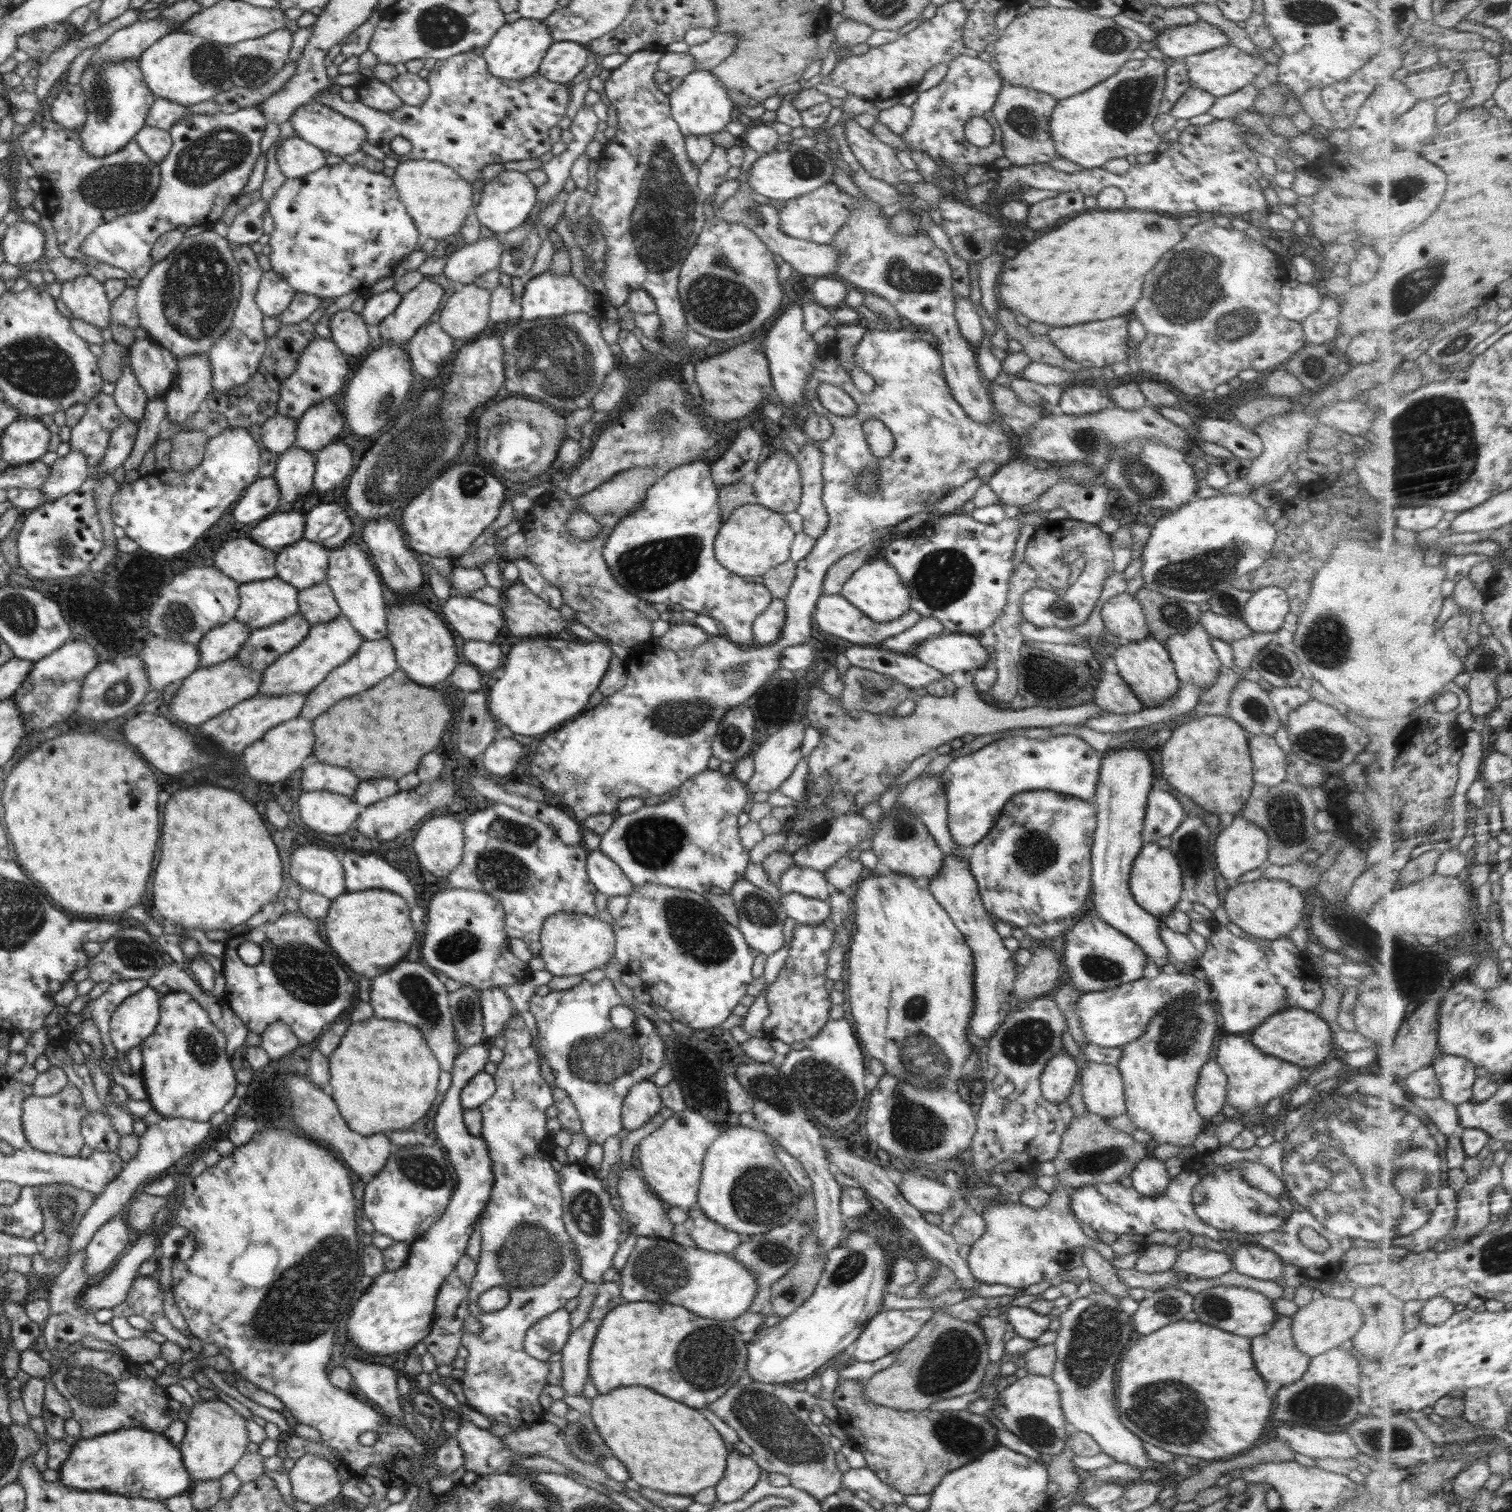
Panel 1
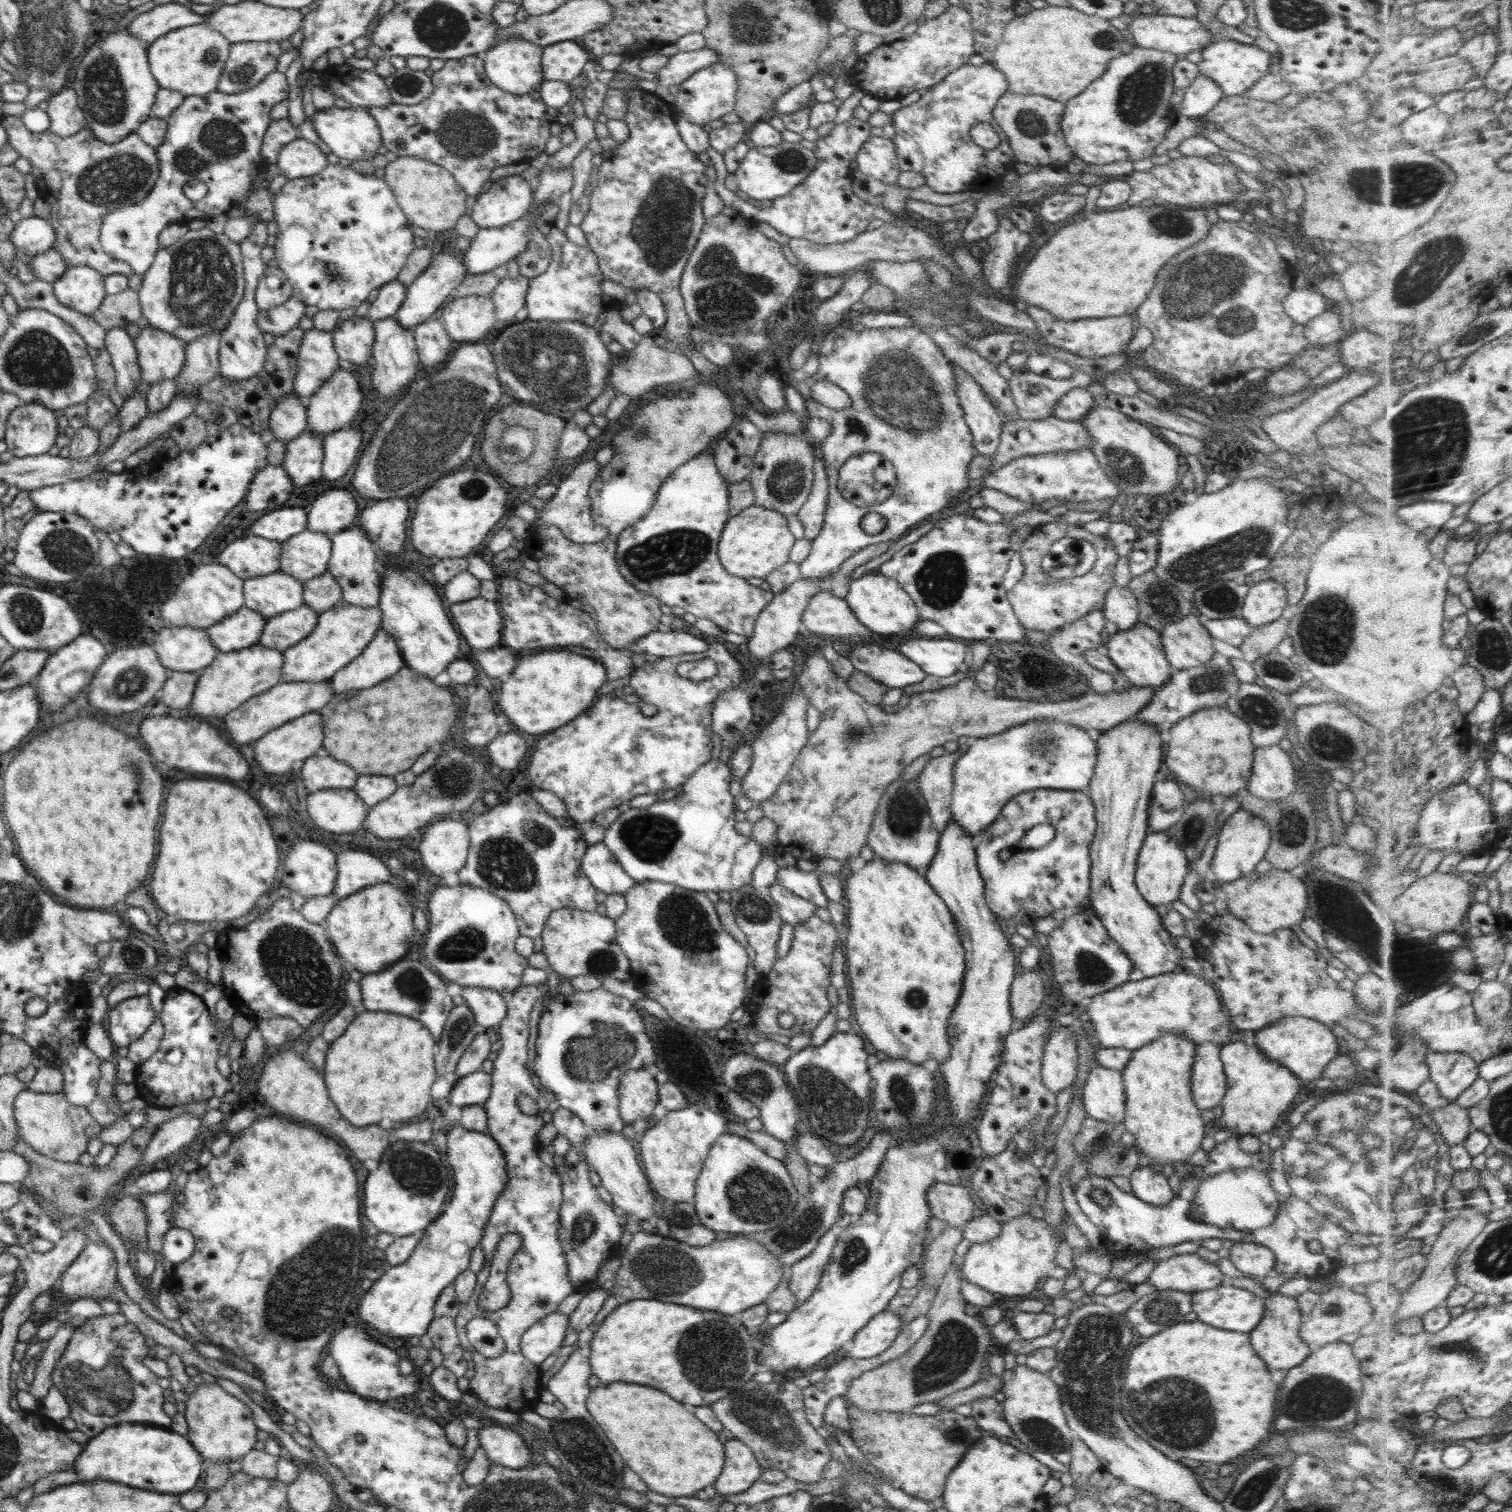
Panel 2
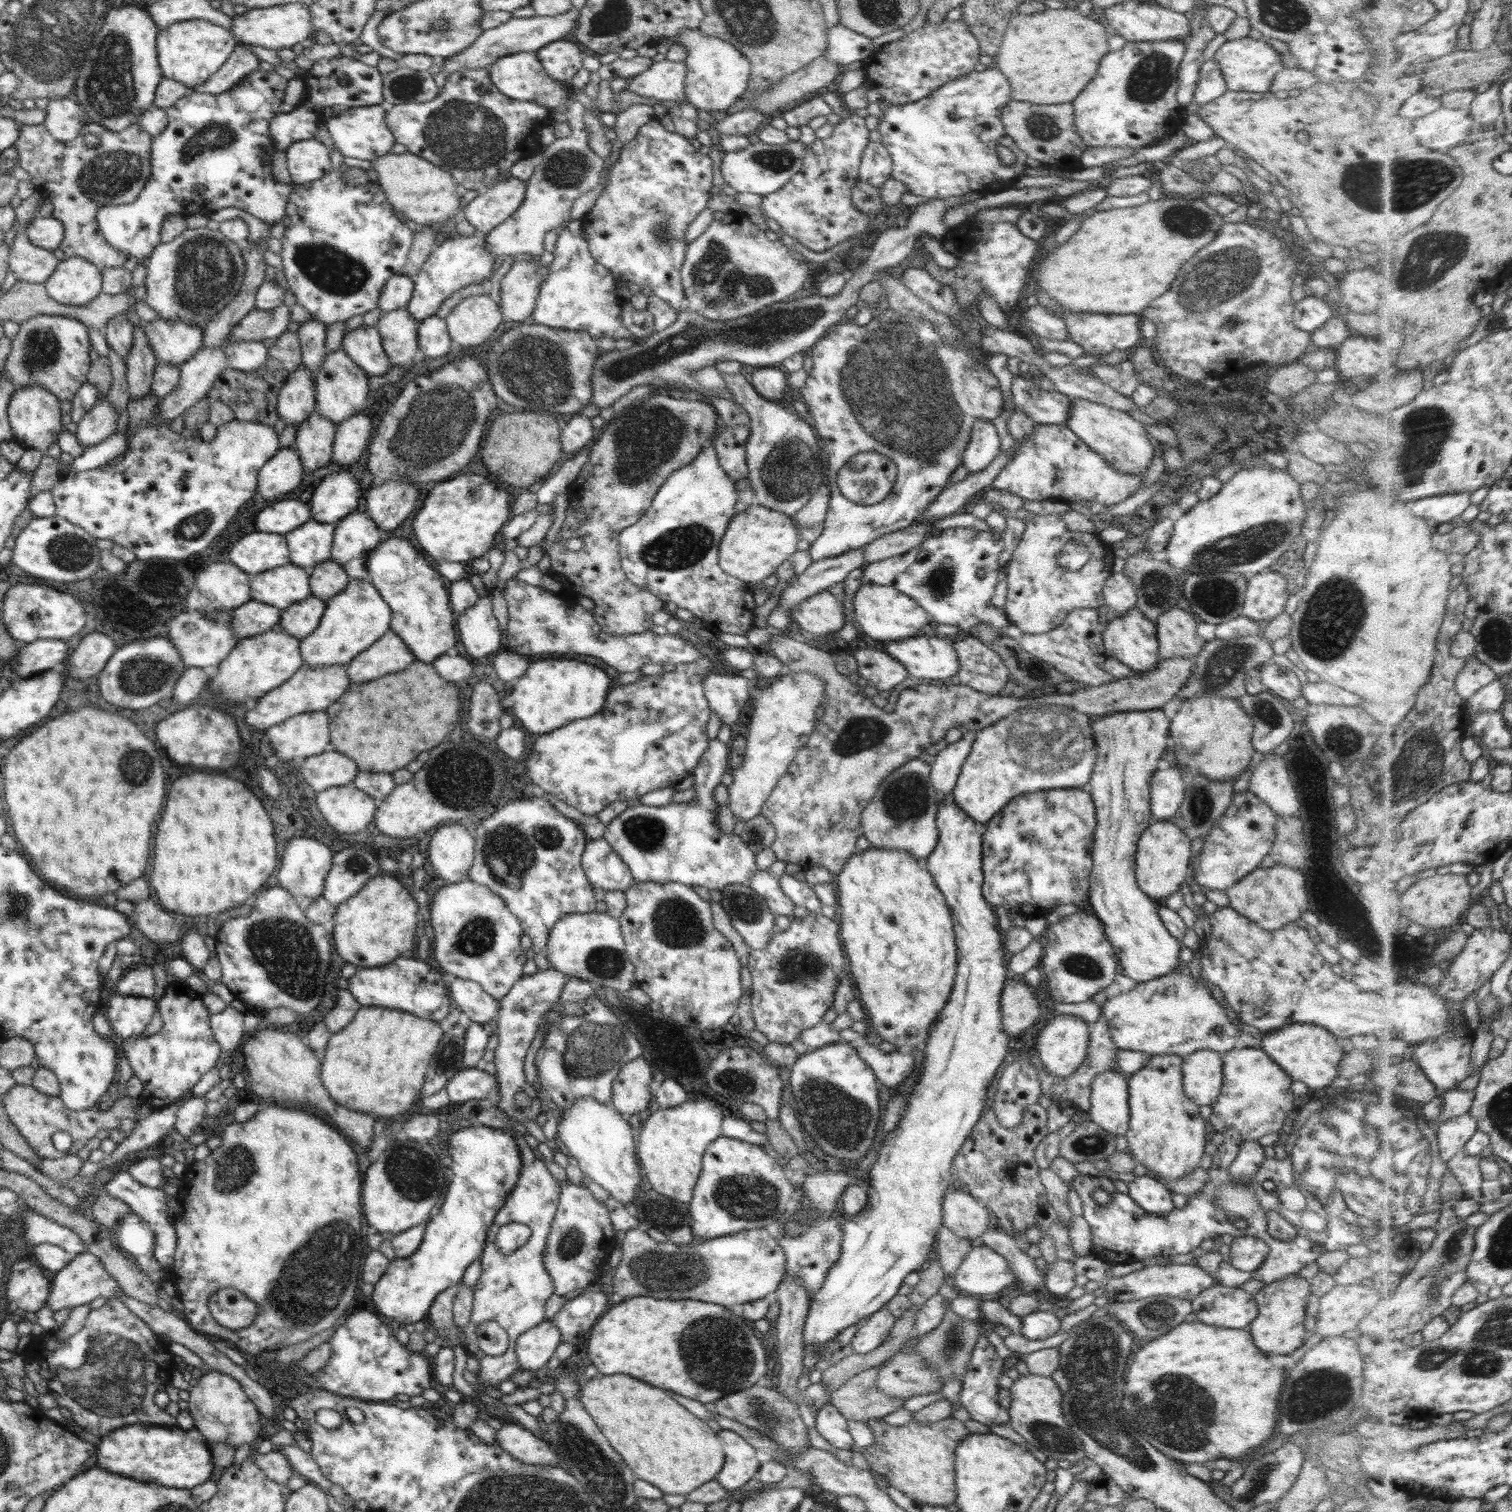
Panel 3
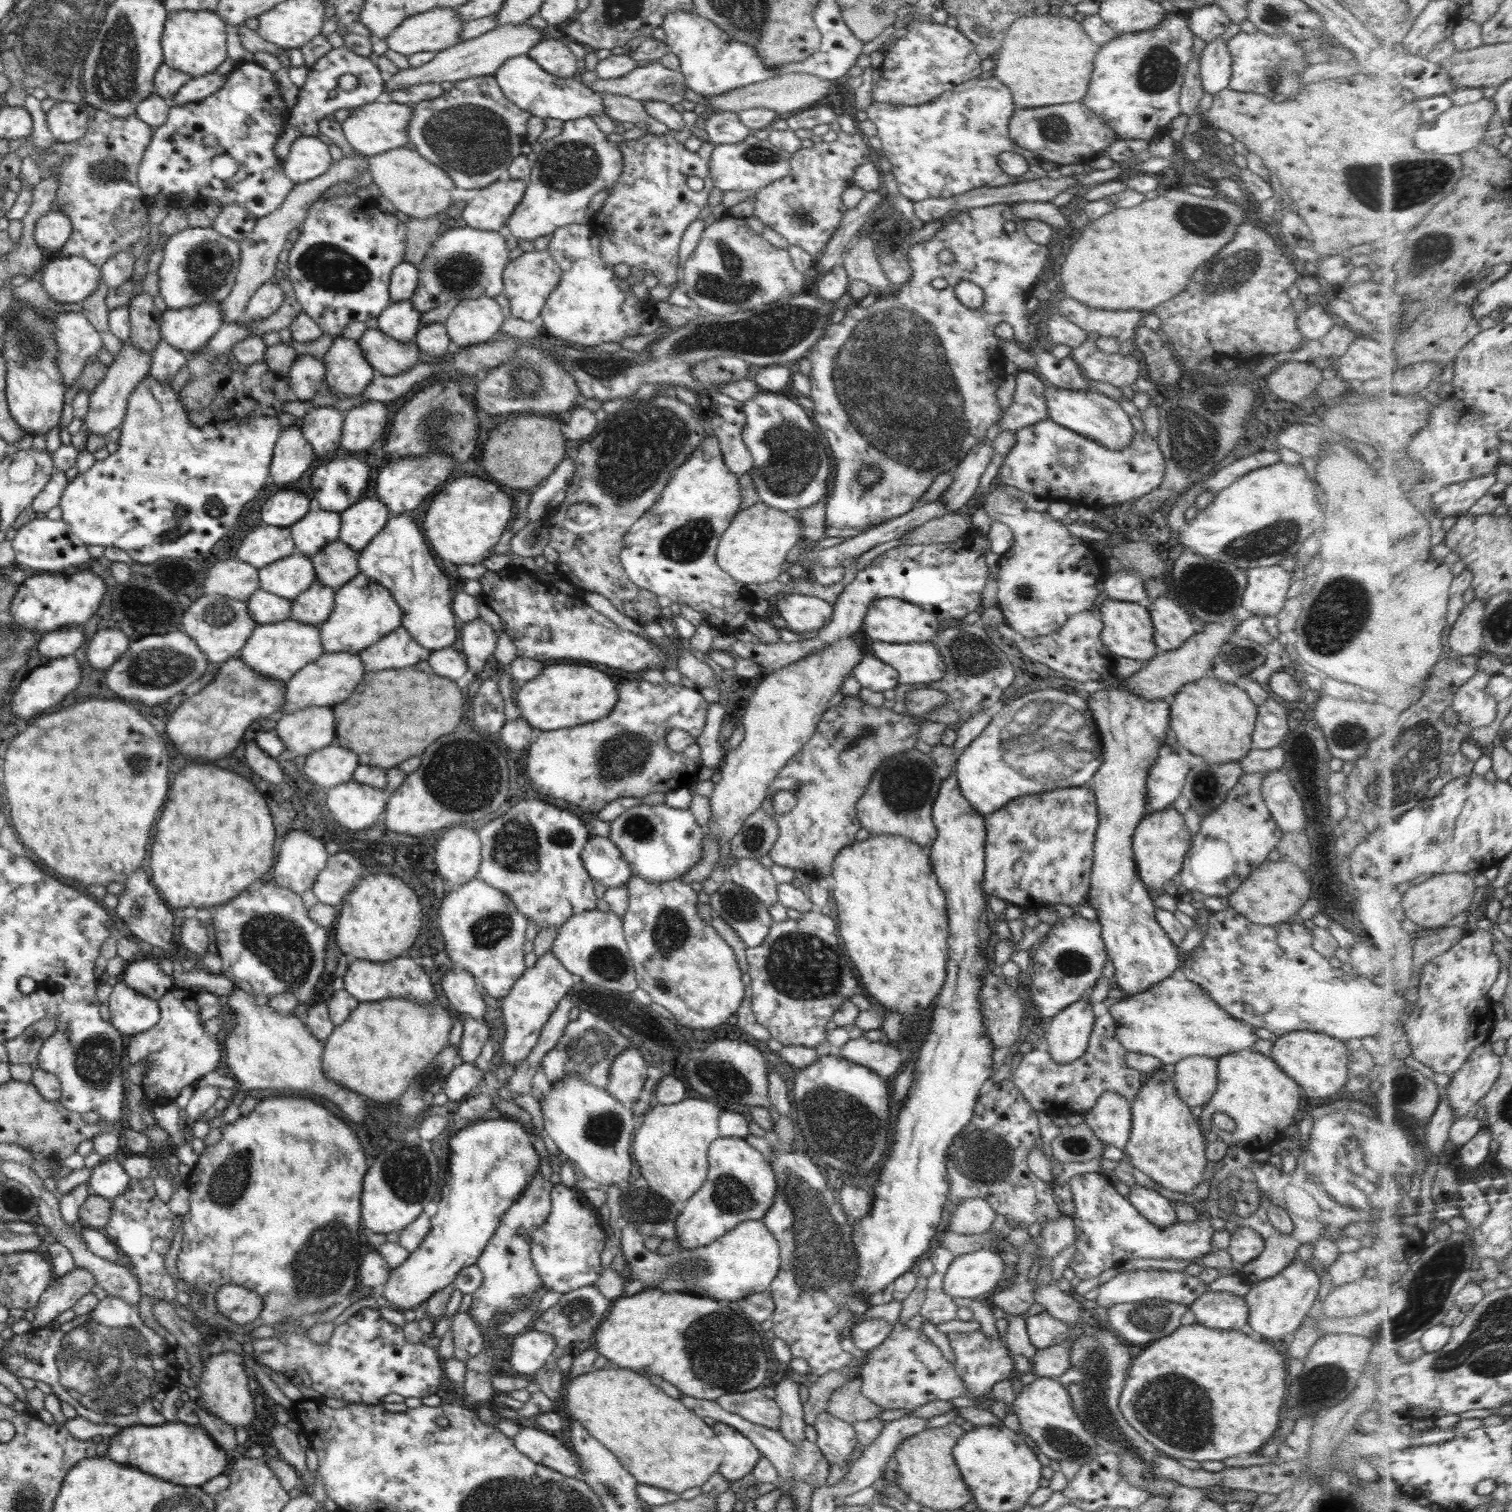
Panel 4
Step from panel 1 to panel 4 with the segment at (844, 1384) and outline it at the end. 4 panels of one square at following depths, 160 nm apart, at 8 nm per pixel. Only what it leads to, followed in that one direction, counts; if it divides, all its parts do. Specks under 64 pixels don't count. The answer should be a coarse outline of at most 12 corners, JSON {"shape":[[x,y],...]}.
{"shape":[[952,1422],[908,1436],[882,1477],[933,1511],[962,1509],[972,1492]]}

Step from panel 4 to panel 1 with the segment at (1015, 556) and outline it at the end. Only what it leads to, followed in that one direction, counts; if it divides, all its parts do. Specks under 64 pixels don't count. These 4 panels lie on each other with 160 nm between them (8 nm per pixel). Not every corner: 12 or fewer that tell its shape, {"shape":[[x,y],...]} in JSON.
{"shape":[[1074,519],[1039,523],[1028,556],[1079,548],[1086,563],[1063,597],[1027,590],[1038,628],[1084,624],[1115,573],[1111,536]]}

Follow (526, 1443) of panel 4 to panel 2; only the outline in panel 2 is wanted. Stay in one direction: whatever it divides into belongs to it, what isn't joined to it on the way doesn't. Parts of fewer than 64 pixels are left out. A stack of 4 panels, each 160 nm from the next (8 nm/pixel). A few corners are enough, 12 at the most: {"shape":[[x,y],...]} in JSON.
{"shape":[[507,1426],[477,1431],[491,1465],[521,1469],[530,1453]]}

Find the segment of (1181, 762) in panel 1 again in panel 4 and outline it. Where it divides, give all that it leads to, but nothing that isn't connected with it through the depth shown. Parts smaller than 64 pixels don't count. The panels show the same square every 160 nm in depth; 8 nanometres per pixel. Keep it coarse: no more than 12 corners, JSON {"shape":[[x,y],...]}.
{"shape":[[1212,676],[1169,700],[1180,747],[1208,764],[1244,758],[1257,707]]}

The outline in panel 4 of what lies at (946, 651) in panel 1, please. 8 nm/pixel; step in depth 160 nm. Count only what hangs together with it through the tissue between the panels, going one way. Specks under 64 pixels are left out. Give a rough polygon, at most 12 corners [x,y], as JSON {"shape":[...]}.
{"shape":[[874,642],[872,655],[899,684],[940,680],[945,664],[931,642]]}

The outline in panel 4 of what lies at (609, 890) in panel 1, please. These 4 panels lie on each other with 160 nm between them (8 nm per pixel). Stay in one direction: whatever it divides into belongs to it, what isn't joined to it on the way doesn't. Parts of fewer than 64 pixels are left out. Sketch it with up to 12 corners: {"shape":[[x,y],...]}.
{"shape":[[590,837],[581,859],[593,881],[624,886],[633,876],[608,837]]}

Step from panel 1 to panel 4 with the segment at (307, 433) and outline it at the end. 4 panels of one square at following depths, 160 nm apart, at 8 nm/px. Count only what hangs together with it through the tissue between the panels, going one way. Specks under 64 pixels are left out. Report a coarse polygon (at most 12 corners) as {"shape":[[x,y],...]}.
{"shape":[[333,337],[321,358],[336,399],[361,392],[375,370],[357,340]]}

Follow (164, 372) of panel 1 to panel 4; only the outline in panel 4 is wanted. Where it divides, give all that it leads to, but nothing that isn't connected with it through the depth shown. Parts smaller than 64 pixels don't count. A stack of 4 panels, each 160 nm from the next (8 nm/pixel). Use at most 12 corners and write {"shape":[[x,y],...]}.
{"shape":[[204,301],[162,313],[162,339],[189,355],[223,323],[220,304]]}

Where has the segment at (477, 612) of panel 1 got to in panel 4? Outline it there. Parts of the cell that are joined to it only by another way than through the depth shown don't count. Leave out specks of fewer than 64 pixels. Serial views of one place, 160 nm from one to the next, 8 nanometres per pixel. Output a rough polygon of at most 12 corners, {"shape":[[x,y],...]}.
{"shape":[[476,617],[462,627],[467,666],[482,672],[498,635]]}

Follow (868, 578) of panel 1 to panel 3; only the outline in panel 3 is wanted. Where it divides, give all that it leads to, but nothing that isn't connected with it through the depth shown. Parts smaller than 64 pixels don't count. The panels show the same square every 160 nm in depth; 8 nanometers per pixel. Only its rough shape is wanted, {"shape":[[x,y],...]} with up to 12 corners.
{"shape":[[862,584],[853,600],[874,640],[918,636],[931,616],[893,586]]}

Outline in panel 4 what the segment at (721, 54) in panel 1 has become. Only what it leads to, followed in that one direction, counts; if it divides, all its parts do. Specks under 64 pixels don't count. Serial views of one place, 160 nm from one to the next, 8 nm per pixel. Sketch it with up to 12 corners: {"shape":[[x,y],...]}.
{"shape":[[642,63],[620,78],[596,79],[594,92],[678,104],[682,72]]}

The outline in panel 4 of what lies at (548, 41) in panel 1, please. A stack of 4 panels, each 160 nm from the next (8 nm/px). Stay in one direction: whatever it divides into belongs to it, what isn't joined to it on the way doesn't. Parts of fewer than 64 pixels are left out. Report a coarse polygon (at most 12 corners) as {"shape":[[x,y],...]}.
{"shape":[[527,55],[493,77],[508,100],[540,118],[605,112],[579,78],[548,74]]}

